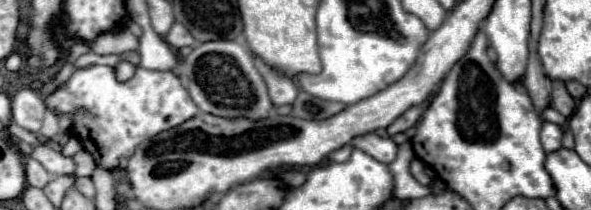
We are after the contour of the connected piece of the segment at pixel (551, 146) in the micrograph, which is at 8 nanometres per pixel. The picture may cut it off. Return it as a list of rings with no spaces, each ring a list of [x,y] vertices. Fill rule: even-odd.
[[[543,122],[543,128],[541,128],[541,144],[545,148],[545,152],[555,152],[561,148],[561,138],[563,138],[563,132],[557,124],[553,122]]]

